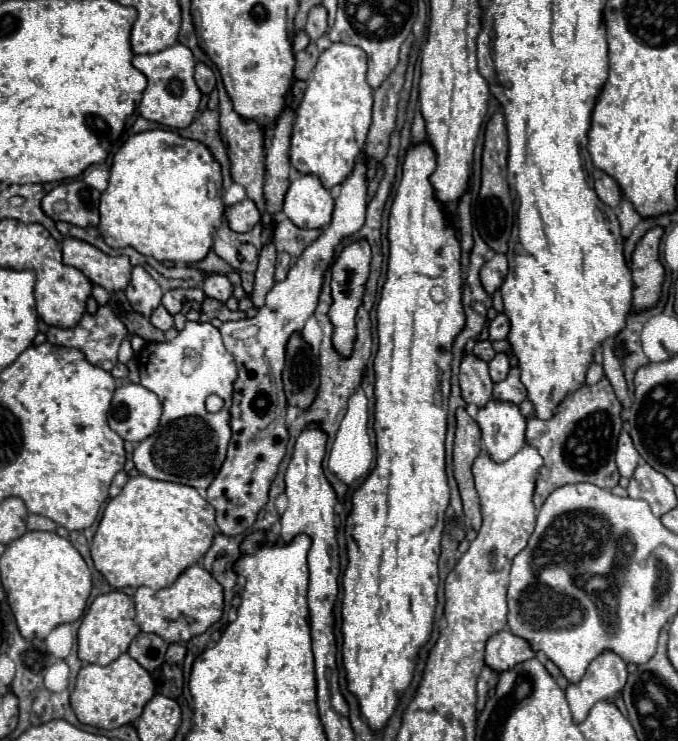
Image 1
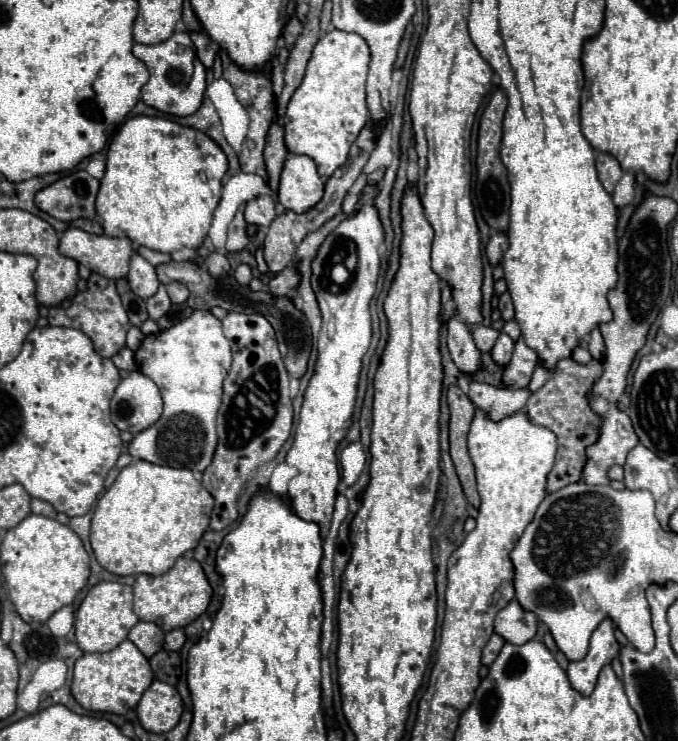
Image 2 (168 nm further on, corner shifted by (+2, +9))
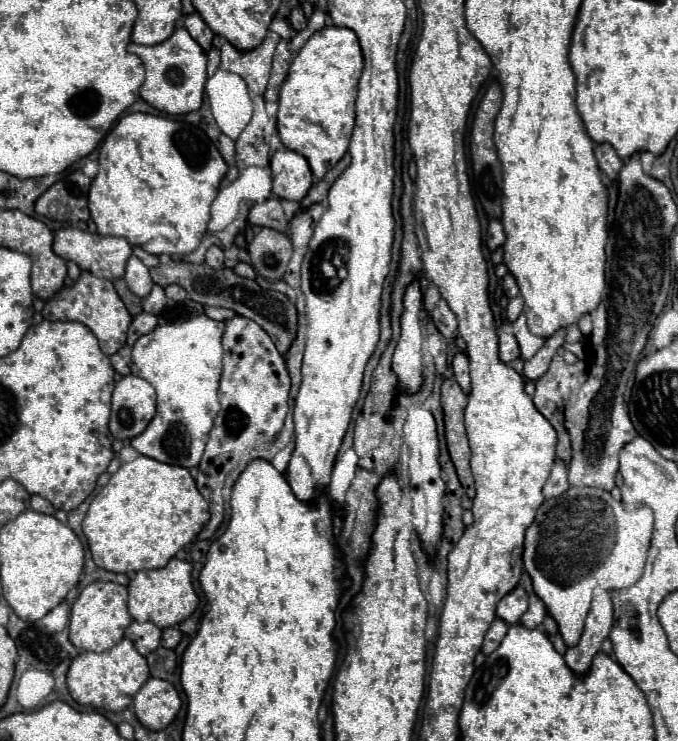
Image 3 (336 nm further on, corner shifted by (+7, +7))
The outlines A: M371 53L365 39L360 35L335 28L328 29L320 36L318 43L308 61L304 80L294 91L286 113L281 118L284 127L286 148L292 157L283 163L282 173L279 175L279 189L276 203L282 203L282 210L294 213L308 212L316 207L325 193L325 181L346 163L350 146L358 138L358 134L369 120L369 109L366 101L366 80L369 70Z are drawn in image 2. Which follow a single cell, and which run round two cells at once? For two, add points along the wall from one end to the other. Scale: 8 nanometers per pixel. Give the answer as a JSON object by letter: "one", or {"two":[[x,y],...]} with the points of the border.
{"A":{"two":[[293,154],[305,154],[308,156],[315,163],[316,172],[324,181]]}}

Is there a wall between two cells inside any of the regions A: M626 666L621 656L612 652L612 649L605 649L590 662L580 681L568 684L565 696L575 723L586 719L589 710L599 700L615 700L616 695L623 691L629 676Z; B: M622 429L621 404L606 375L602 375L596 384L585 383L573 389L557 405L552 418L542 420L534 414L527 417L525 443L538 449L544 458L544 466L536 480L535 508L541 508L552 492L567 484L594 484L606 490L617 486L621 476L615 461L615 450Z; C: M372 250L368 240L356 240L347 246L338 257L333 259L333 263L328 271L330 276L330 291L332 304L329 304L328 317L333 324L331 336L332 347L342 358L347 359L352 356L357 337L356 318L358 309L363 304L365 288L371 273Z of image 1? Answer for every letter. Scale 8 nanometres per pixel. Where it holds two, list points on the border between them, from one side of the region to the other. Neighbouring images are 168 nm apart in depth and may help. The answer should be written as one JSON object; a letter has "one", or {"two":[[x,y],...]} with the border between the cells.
{"A":"one","B":"one","C":"one"}

